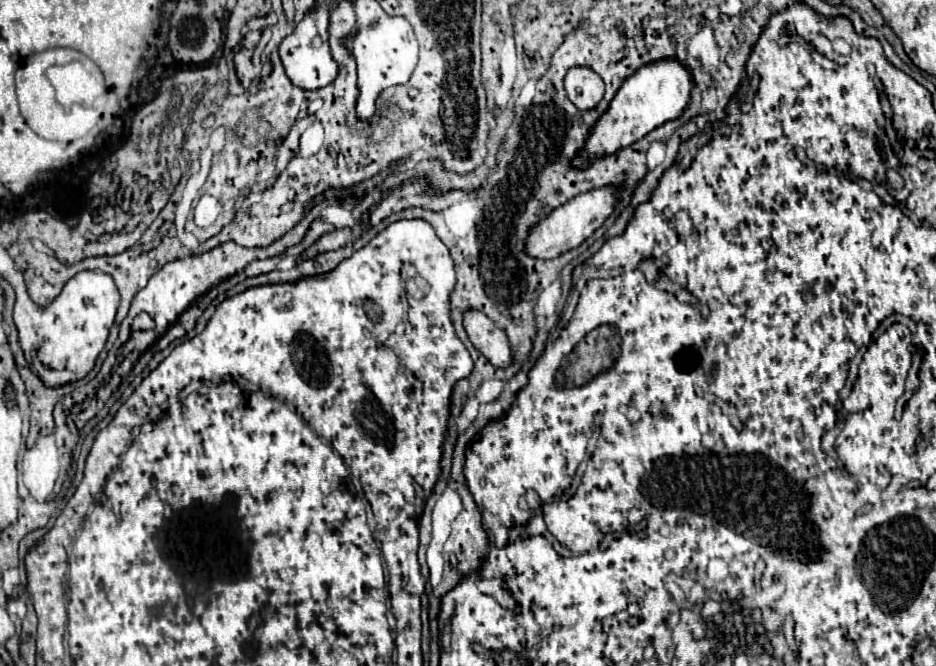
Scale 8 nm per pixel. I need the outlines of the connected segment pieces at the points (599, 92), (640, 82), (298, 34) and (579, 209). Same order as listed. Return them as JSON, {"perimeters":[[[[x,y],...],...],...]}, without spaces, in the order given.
{"perimeters":[[[[573,68],[565,76],[565,90],[579,110],[593,110],[603,98],[605,82],[591,68]]],[[[659,58],[657,62],[649,62],[649,66],[641,66],[641,70],[631,74],[623,82],[613,102],[609,104],[609,110],[599,118],[599,122],[589,134],[585,148],[573,160],[573,164],[583,168],[587,166],[589,158],[613,154],[619,148],[641,140],[645,134],[663,126],[665,122],[679,118],[691,100],[691,88],[693,72],[683,62],[677,62],[677,58]]],[[[309,14],[299,22],[295,32],[289,34],[281,42],[279,56],[281,56],[281,62],[285,66],[285,72],[287,72],[289,80],[295,86],[299,86],[303,90],[317,90],[317,88],[323,88],[329,82],[333,82],[333,78],[337,76],[337,64],[331,58],[327,38],[329,38],[329,34],[327,34],[327,16]]],[[[601,186],[597,190],[589,190],[589,194],[579,194],[571,198],[565,206],[559,206],[553,210],[547,218],[543,218],[529,234],[527,238],[527,254],[535,258],[555,258],[563,252],[569,252],[577,248],[581,242],[585,242],[603,222],[613,214],[617,202],[619,202],[621,186]]]]}

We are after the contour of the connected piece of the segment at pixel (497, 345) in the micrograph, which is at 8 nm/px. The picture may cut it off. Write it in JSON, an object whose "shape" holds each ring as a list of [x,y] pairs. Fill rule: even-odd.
{"shape":[[[467,312],[465,314],[465,330],[471,344],[497,368],[507,368],[513,362],[513,346],[509,346],[507,334],[495,326],[485,314],[481,312]]]}

